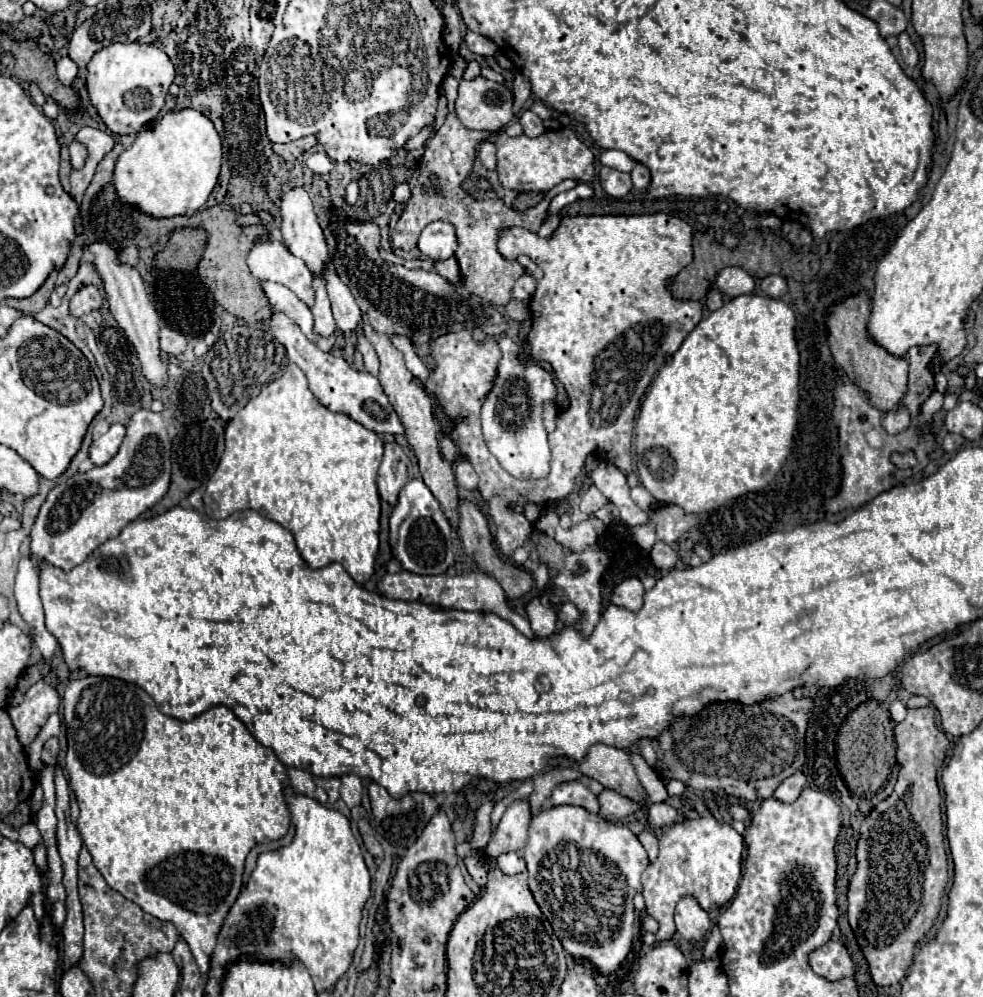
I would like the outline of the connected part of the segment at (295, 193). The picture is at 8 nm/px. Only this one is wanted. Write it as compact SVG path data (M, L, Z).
M303 187L291 189L281 201L281 235L283 235L283 243L289 247L289 251L295 257L303 259L313 273L319 273L323 269L323 265L329 261L327 243L325 243L323 231L319 227L319 221L317 221L315 209L313 209L313 201Z

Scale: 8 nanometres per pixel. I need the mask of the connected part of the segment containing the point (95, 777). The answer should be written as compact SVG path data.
M79 677L73 679L63 695L63 705L65 705L65 725L67 725L67 757L65 757L65 767L69 773L69 783L73 793L77 795L79 801L79 819L77 819L77 827L81 833L83 843L87 845L95 867L101 871L101 875L105 877L107 885L113 887L115 891L119 891L123 897L127 897L129 901L137 903L145 913L157 917L159 921L169 921L177 927L179 935L189 943L191 953L201 969L203 975L207 975L209 971L209 955L215 947L215 939L217 939L217 931L221 929L221 923L229 911L229 907L235 903L241 885L243 885L243 869L245 869L245 859L249 855L249 851L257 845L257 843L271 843L271 841L279 841L281 837L285 837L285 833L289 831L289 823L291 823L291 813L285 801L285 789L289 787L289 777L287 777L287 769L285 765L277 759L275 751L271 747L261 745L259 741L255 741L255 737L247 731L247 727L235 717L235 713L229 707L217 705L211 707L209 711L197 715L191 721L181 721L169 715L163 715L155 701L151 699L149 693L145 693L141 687L121 681L121 679L113 679L113 677Z

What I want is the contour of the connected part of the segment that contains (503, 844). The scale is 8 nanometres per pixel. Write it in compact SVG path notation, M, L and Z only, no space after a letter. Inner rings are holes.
M515 799L501 823L497 825L485 853L489 857L497 857L505 851L519 851L525 847L527 843L527 831L529 831L529 821L531 821L531 809L529 809L529 801L527 799Z

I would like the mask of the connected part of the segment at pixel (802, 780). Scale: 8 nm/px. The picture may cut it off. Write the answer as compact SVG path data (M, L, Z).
M797 771L795 775L791 775L789 779L785 779L779 787L777 787L777 791L773 793L779 801L783 801L783 803L793 803L799 795L801 795L801 791L807 787L807 777L801 773L801 771Z

